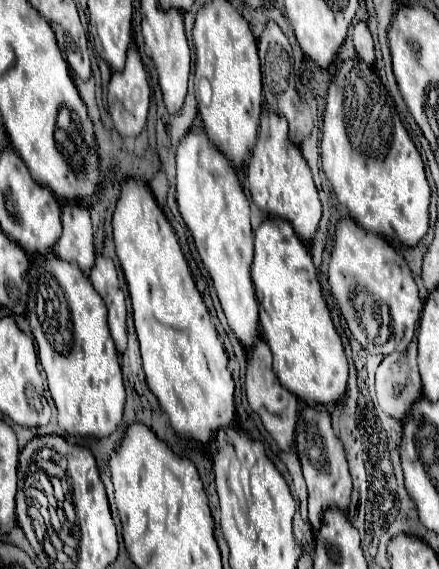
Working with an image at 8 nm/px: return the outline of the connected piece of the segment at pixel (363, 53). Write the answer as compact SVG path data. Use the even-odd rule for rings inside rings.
M357 22L353 28L353 42L359 58L367 64L375 62L375 48L373 48L373 38L367 28L367 22Z

